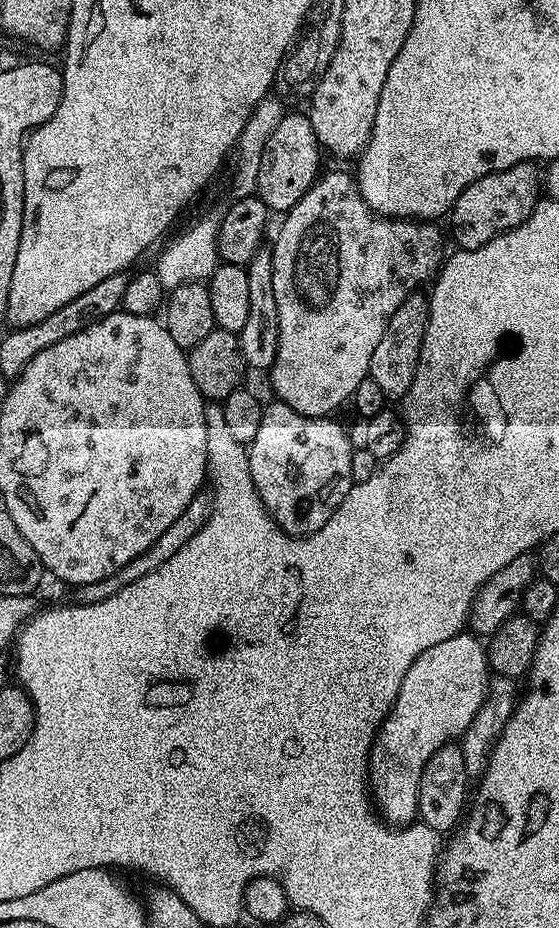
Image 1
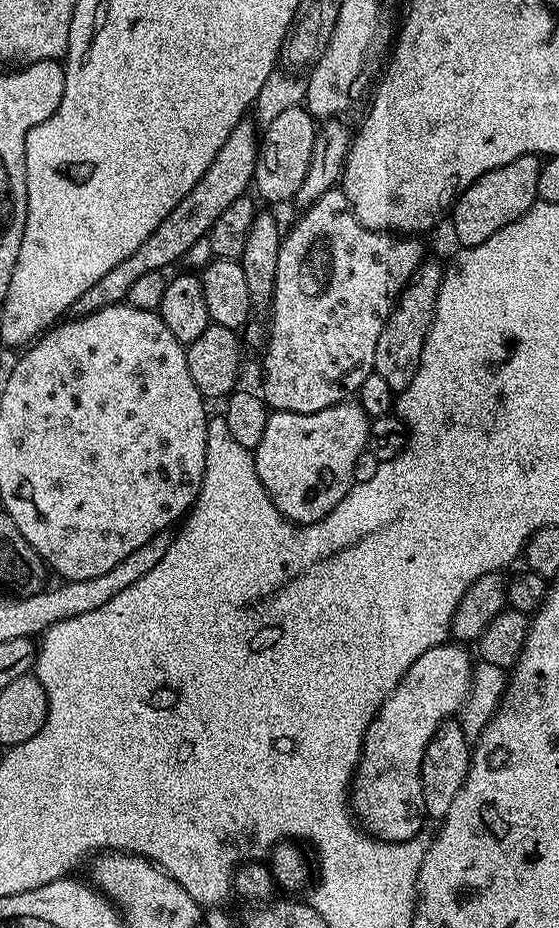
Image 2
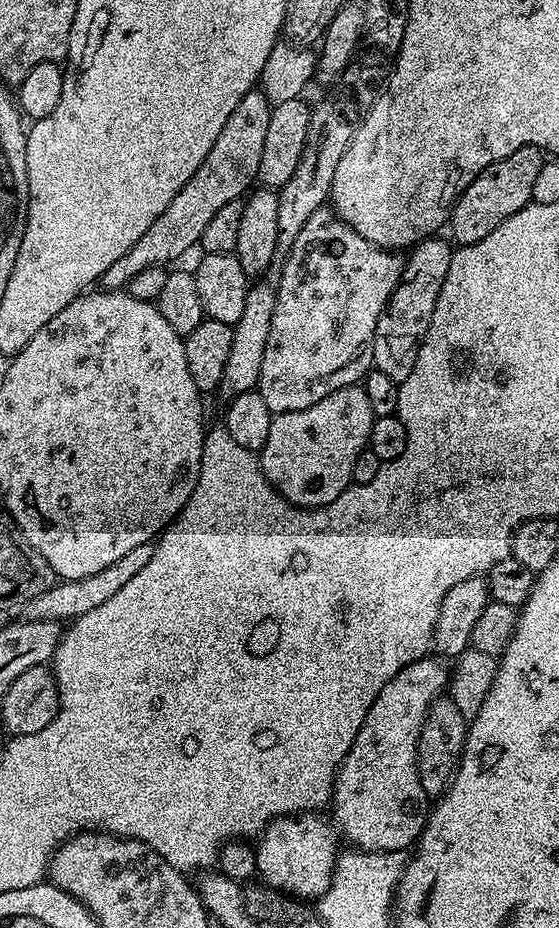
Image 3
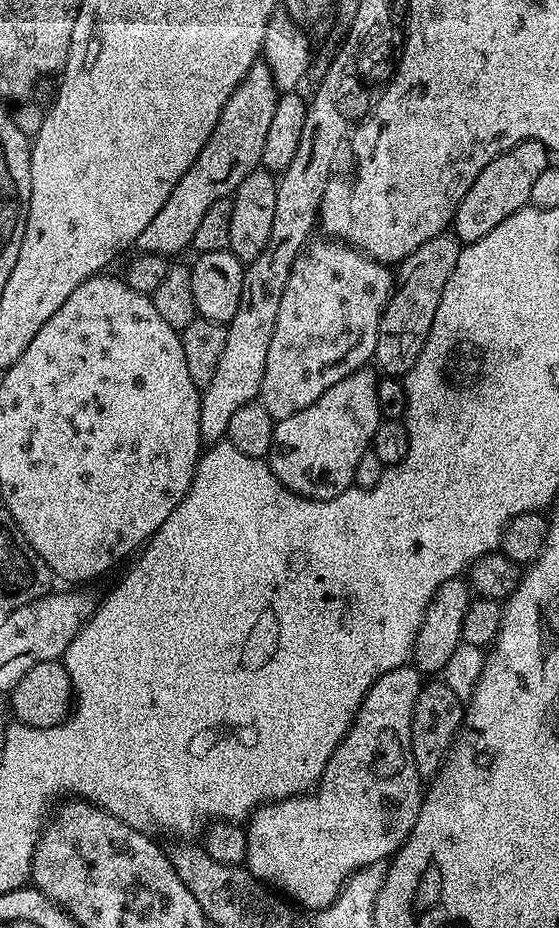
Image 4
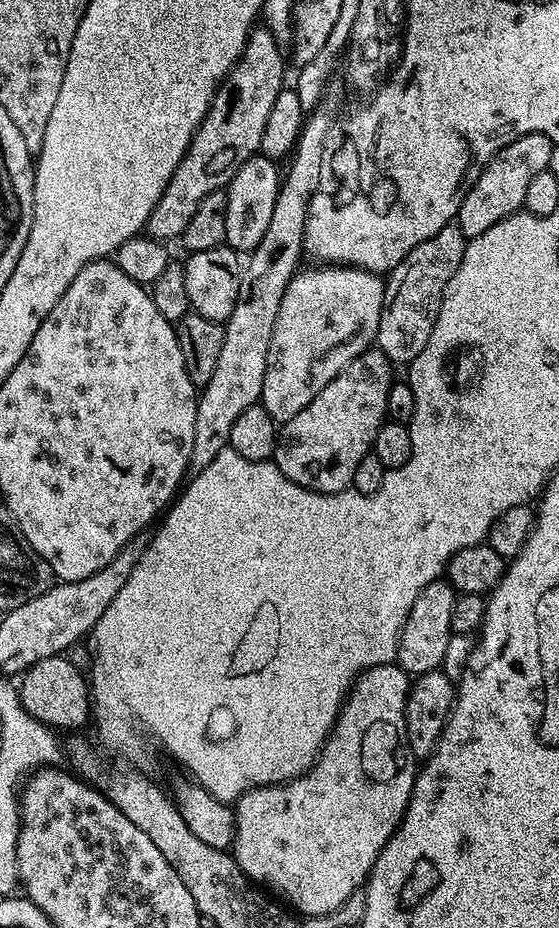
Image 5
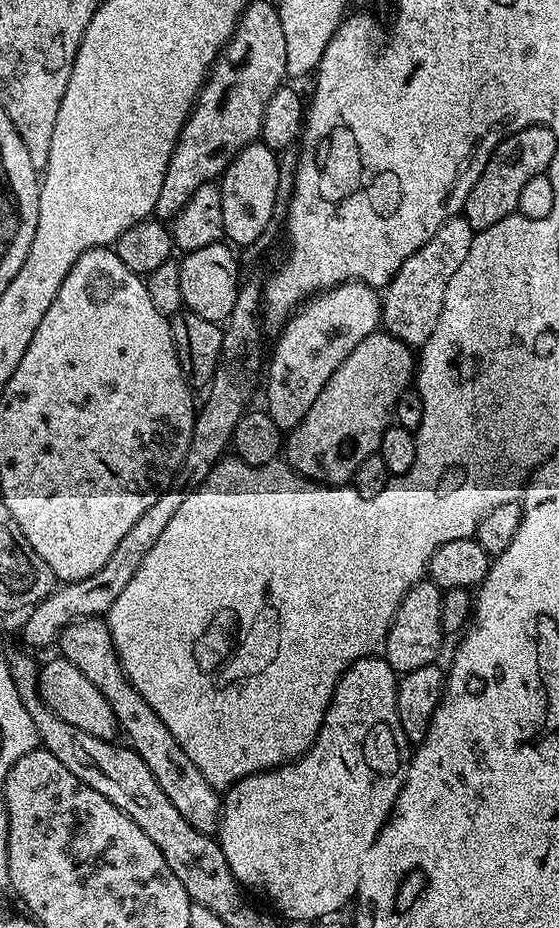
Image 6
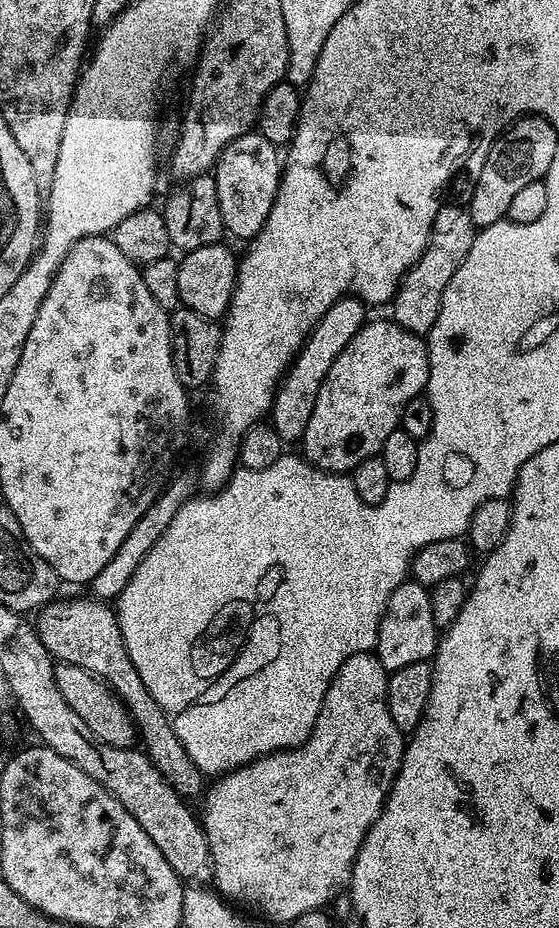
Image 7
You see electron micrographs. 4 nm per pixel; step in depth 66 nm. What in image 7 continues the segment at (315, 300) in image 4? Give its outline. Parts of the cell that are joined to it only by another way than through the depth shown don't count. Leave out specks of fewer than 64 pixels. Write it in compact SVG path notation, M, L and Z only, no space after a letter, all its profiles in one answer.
M345 298L334 302L334 306L330 306L326 314L322 314L322 318L314 326L308 339L293 356L279 388L276 389L270 413L272 428L280 435L281 440L299 441L303 437L306 426L310 422L310 414L314 414L314 402L318 398L318 390L322 390L322 382L330 366L334 366L334 358L342 354L346 342L350 342L350 338L354 338L354 334L358 334L358 330L366 322L364 311L366 305L359 298Z

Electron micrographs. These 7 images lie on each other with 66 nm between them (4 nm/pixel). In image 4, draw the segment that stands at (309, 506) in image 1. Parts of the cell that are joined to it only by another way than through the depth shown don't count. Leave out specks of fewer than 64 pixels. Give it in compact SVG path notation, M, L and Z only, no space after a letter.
M365 366L342 378L342 382L334 382L334 386L330 386L330 390L326 390L318 402L306 406L306 410L298 410L298 414L290 414L290 418L276 421L274 442L268 451L266 463L278 482L282 482L294 494L308 496L311 500L328 500L353 487L358 461L362 459L362 454L371 449L374 430L378 430L382 419L378 410L377 383L377 373Z

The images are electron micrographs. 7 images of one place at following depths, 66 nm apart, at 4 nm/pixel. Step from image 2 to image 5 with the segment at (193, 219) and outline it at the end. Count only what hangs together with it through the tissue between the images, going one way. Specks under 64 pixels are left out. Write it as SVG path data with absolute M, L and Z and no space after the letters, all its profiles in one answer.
M253 27L248 35L238 62L218 86L208 113L192 135L188 153L178 162L166 190L162 190L162 198L158 198L158 206L150 214L146 232L158 241L172 242L175 236L183 237L190 218L194 218L194 210L198 210L198 202L206 194L227 189L240 167L259 153L266 117L274 106L274 98L285 87L284 60L286 64L285 53L284 56L280 53L282 46L274 38L271 27L260 27Z

